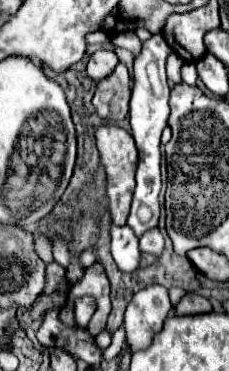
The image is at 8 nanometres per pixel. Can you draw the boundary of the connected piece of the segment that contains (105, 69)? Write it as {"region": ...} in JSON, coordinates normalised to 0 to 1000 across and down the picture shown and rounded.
{"region":[[[419,137],[393,164],[384,164],[384,208],[410,213],[410,218],[445,218],[454,208],[472,208],[498,181],[515,175],[515,154],[498,137]]]}

